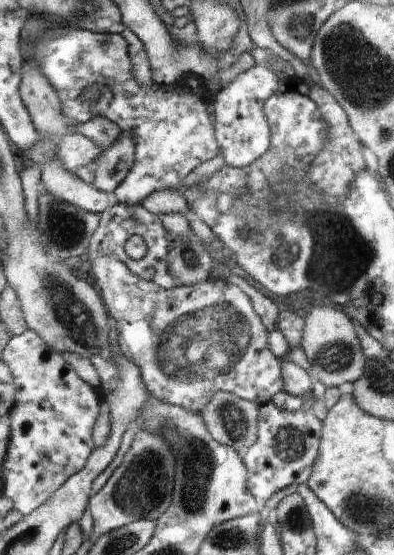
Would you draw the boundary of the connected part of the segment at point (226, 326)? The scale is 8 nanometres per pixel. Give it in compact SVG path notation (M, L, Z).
M98 256L90 261L96 277L95 286L100 292L100 297L103 299L108 315L116 320L117 344L121 349L121 353L127 360L134 362L138 366L142 381L150 395L200 414L208 405L210 399L213 398L213 395L218 392L230 392L243 400L248 400L261 406L270 402L276 393L283 390L284 380L281 376L282 361L270 351L267 340L268 331L264 327L260 317L258 317L258 314L254 311L249 297L237 285L230 283L224 278L210 278L202 283L198 283L198 285L178 286L166 290L153 281L143 280L140 276L134 275L124 262L112 256Z

